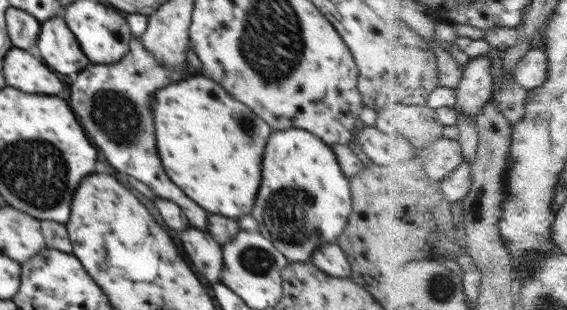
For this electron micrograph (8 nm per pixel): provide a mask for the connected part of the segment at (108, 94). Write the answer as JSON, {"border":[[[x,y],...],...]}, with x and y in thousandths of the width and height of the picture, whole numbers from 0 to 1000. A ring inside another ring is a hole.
{"border":[[[235,119],[228,165],[215,184],[215,197],[201,210],[155,210],[134,248],[123,281],[123,345],[131,352],[162,461],[180,487],[180,500],[201,545],[250,584],[275,635],[307,648],[321,671],[339,735],[363,748],[367,687],[339,642],[332,642],[289,558],[282,506],[275,494],[272,377],[265,345],[273,294],[346,235],[330,197],[319,219],[295,219],[282,200],[277,203],[272,174],[254,158],[243,119]]]}

